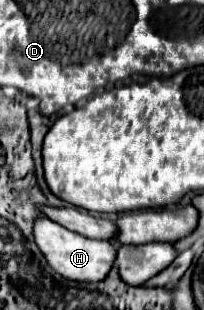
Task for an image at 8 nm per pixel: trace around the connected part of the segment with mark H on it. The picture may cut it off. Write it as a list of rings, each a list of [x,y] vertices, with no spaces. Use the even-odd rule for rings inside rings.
[[[35,218],[33,238],[35,238],[39,252],[45,256],[47,264],[57,274],[61,274],[63,278],[69,278],[69,280],[87,280],[87,282],[103,280],[107,276],[107,272],[111,270],[111,266],[115,262],[115,254],[117,254],[117,250],[105,240],[91,240],[91,238],[79,236],[79,234],[75,234],[59,224],[53,224],[51,220],[43,220],[43,218]]]

